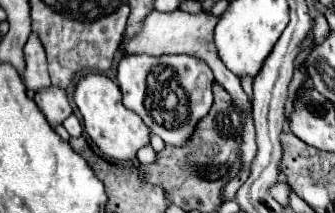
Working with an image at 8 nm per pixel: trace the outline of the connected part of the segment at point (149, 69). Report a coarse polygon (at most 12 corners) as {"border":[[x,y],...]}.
{"border":[[125,55],[123,105],[185,145],[213,103],[189,55]]}

